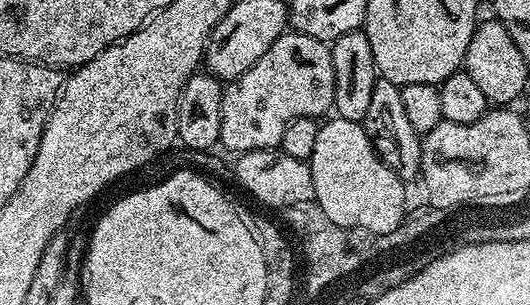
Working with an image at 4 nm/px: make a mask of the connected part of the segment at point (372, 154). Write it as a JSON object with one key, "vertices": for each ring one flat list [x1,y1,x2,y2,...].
{"vertices":[[334,116,332,120,326,120,326,125,322,124,318,128,315,135,315,151,311,151,309,160,315,202,323,209,331,223,346,231,366,229,367,232,373,233,372,235,391,232,407,212,406,186,383,164,380,155,373,149,373,142,358,122,348,121,339,116]]}

